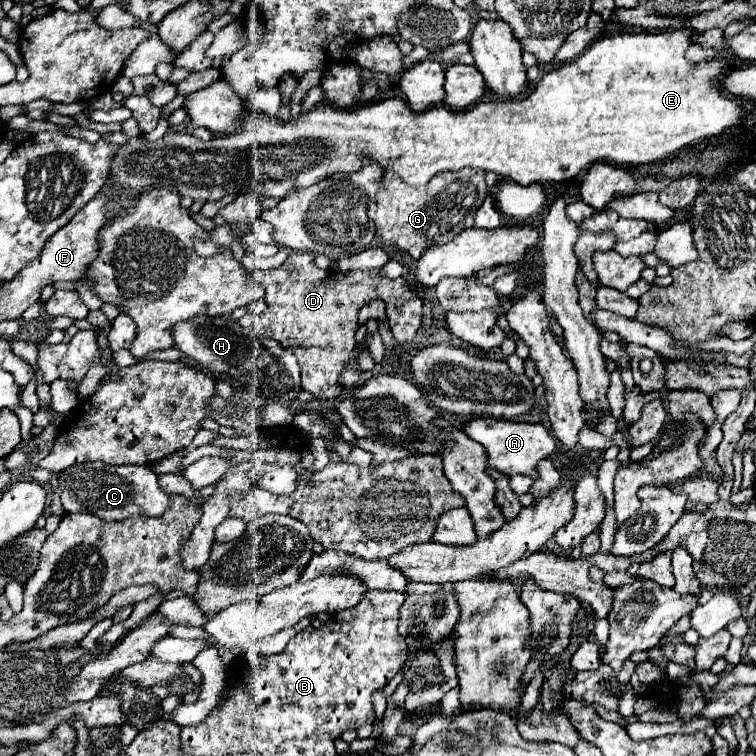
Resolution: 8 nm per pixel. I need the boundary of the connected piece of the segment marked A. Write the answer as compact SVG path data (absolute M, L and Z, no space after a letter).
M474 418L466 422L462 430L466 432L466 436L472 436L472 440L484 446L488 466L498 470L504 476L528 474L536 478L536 464L542 458L548 458L556 448L556 440L548 434L548 430L542 424L512 422L512 420L500 420L500 418Z

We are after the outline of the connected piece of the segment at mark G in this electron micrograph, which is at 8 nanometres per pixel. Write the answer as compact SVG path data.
M462 168L458 172L440 172L428 184L412 188L392 170L386 170L384 182L392 182L392 190L378 192L376 238L398 246L416 260L426 248L446 244L462 230L474 226L474 214L488 194L484 176L484 170Z

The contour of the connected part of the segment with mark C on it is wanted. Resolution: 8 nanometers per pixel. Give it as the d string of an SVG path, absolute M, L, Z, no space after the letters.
M84 462L58 472L54 486L60 488L60 502L64 512L90 512L104 520L126 520L130 516L160 516L168 508L168 494L158 486L158 476L148 466Z

